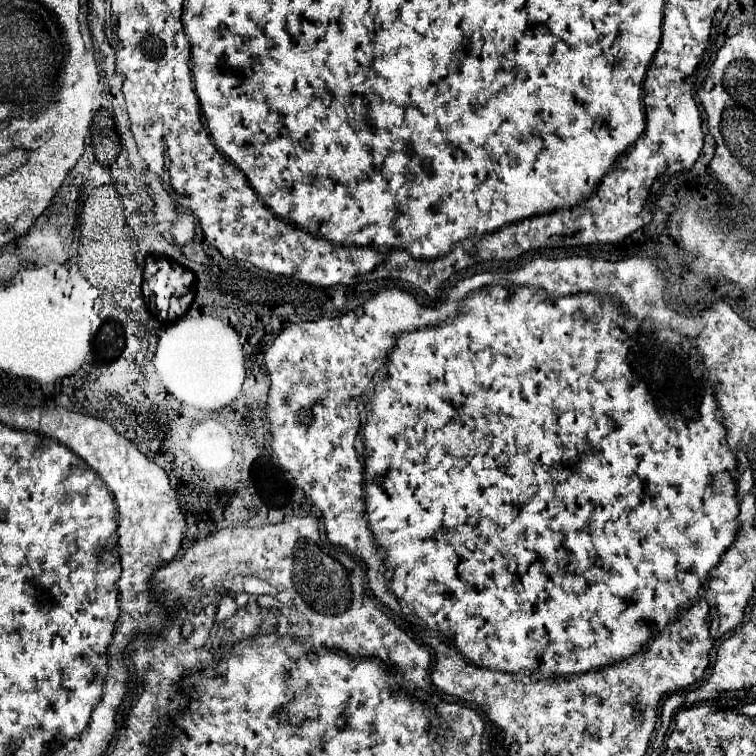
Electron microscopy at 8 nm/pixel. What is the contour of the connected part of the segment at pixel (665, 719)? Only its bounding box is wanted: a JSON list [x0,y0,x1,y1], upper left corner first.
[657,694,685,740]

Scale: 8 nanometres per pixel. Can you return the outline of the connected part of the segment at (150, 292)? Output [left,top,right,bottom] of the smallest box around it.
[143,256,195,324]

